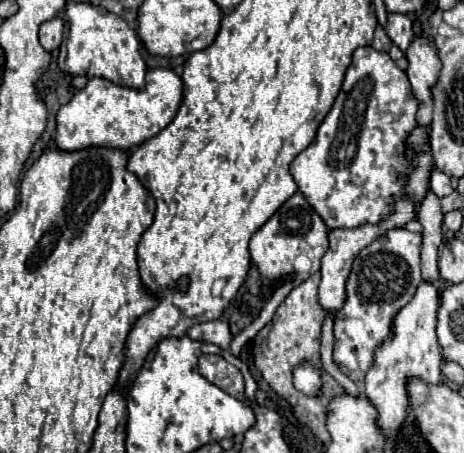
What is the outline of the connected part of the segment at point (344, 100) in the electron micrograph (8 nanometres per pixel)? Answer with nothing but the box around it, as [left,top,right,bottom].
[291,47,433,229]

